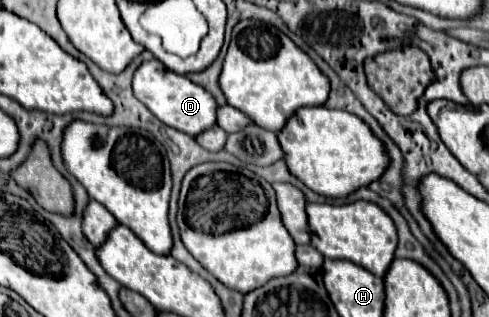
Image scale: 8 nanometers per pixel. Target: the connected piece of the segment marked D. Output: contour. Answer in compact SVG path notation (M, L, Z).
M160 60L144 62L134 74L132 88L134 88L134 96L142 104L146 104L148 110L158 120L162 120L166 126L172 126L172 128L182 130L190 136L196 136L196 134L200 134L216 124L218 104L216 104L214 96L208 90L204 90L202 86L188 80L186 76L168 70Z

